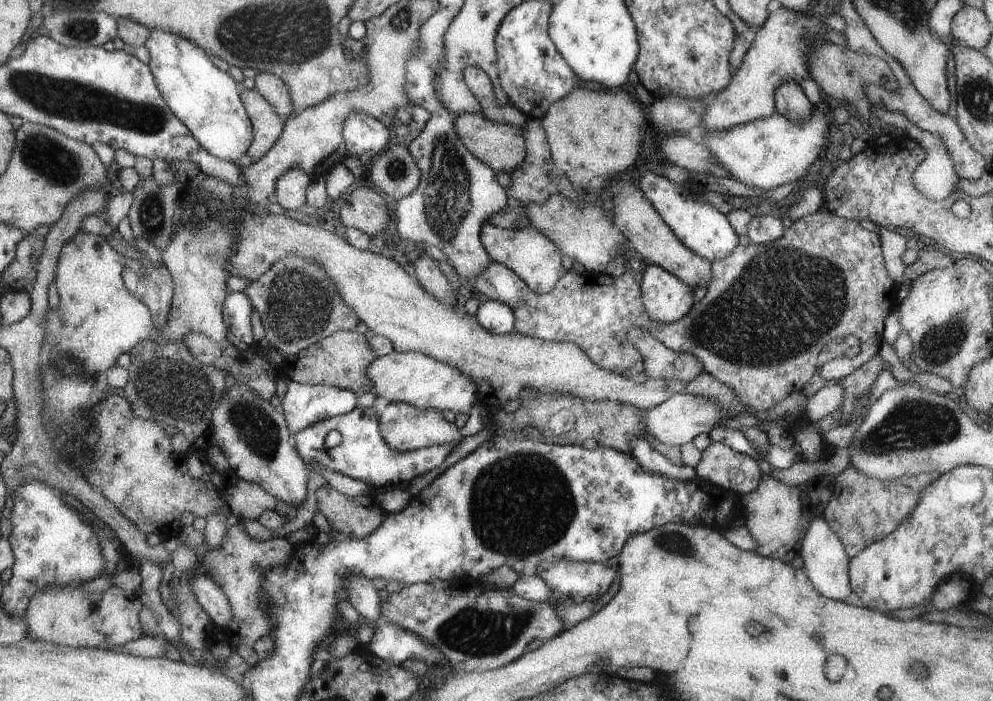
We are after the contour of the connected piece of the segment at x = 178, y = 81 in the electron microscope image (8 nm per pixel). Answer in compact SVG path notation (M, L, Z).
M152 29L144 45L151 54L149 67L159 91L199 144L225 161L246 154L253 142L253 121L232 76L218 70L199 46L177 34Z

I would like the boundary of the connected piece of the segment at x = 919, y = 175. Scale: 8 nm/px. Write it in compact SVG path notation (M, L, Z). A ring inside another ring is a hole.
M872 104L871 109L881 121L884 121L890 126L902 128L907 136L917 140L926 149L926 158L921 162L921 166L917 168L916 172L914 172L915 187L918 188L923 195L926 195L931 199L941 201L948 198L950 194L952 194L952 191L957 189L957 184L960 178L956 172L954 163L950 158L949 150L946 148L945 141L941 139L941 136L933 132L923 131L913 125L900 113L895 113Z

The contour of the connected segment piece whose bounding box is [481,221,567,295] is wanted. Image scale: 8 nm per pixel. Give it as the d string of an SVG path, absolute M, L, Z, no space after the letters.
M486 221L481 228L481 241L492 260L512 269L535 293L543 295L552 291L567 273L562 266L559 246L535 226L502 229Z

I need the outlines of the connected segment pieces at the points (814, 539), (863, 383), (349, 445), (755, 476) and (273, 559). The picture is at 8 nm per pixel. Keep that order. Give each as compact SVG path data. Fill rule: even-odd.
M823 515L812 517L810 526L807 528L802 539L801 554L804 561L804 570L810 576L815 589L825 597L844 601L850 594L850 579L848 578L848 555L844 542L833 531L829 522Z
M879 354L873 356L868 362L860 365L854 372L848 374L843 379L837 380L836 383L842 385L845 392L845 399L842 403L841 425L849 424L849 418L852 416L855 400L866 391L870 391L877 376L888 364L884 362Z
M356 405L349 413L336 415L308 425L298 431L295 438L292 439L296 444L297 451L301 453L308 466L313 461L318 463L320 467L365 482L369 487L378 486L378 488L386 488L386 490L406 487L416 477L440 466L452 449L461 442L444 443L406 452L394 451L389 444L386 444L379 431L379 418L380 416L373 406L361 408ZM332 430L338 430L343 436L343 441L333 448L326 448L324 440L328 432L332 432Z
M713 442L703 450L700 462L695 466L698 477L707 480L713 485L718 485L724 490L732 491L736 495L752 492L761 482L760 465L758 460L746 453L738 452L721 442Z
M233 520L227 528L227 535L224 537L222 546L208 548L203 556L201 569L224 591L231 606L231 619L226 630L234 634L238 640L238 646L233 650L249 664L250 668L259 663L258 654L254 651L254 643L273 631L273 622L268 620L266 612L260 606L260 596L266 594L262 586L265 571L288 565L292 554L292 546L287 538L254 540L245 531L242 523Z

